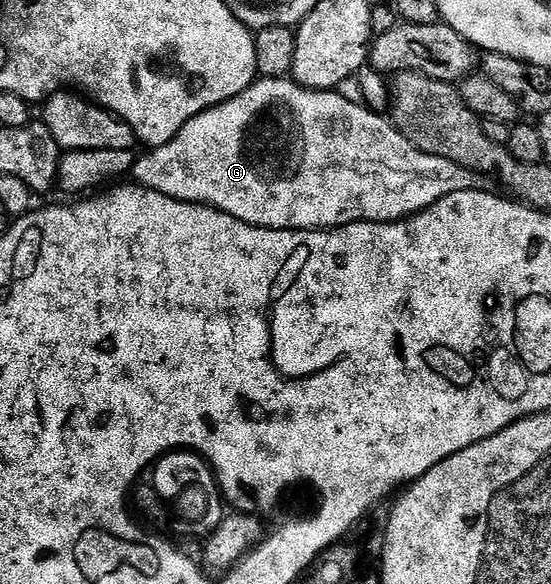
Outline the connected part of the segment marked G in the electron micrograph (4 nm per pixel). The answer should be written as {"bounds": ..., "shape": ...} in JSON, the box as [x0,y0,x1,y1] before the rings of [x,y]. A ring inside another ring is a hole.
{"bounds":[130,77,489,230],"shape":[[[260,77],[245,92],[193,116],[193,120],[186,122],[181,132],[177,132],[177,136],[169,140],[169,144],[148,149],[143,153],[147,154],[140,153],[136,157],[135,166],[130,172],[130,177],[138,185],[182,202],[198,202],[200,206],[211,206],[214,210],[225,212],[245,224],[265,226],[268,230],[334,230],[336,226],[348,226],[354,222],[397,222],[410,218],[421,210],[428,210],[434,202],[453,192],[487,190],[489,186],[486,174],[461,168],[461,164],[453,164],[453,160],[426,154],[409,144],[409,140],[405,140],[405,136],[401,136],[382,113],[368,109],[363,104],[350,103],[330,90],[306,90],[298,82],[287,78]]]}

